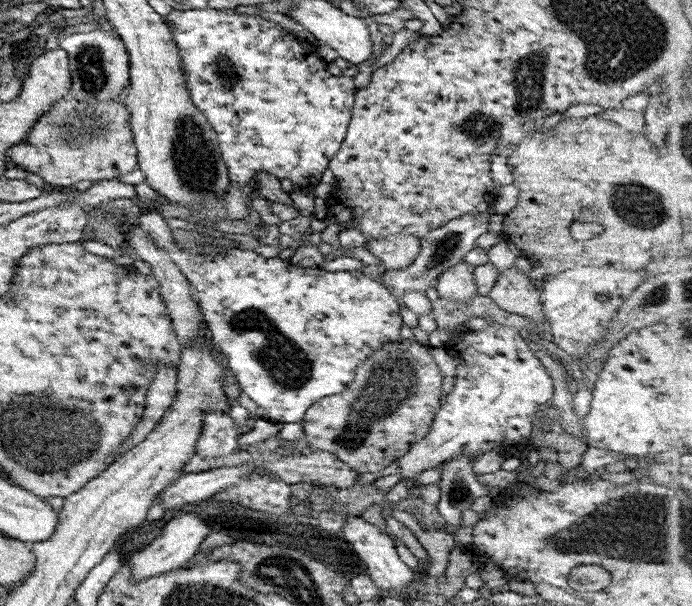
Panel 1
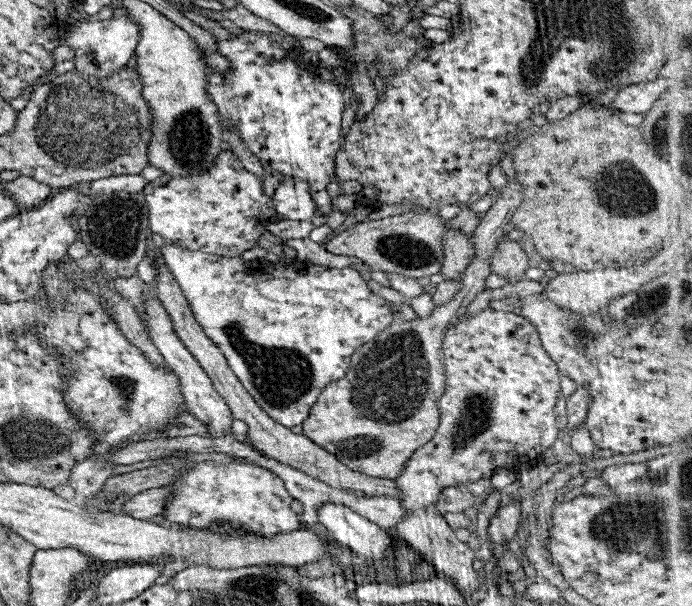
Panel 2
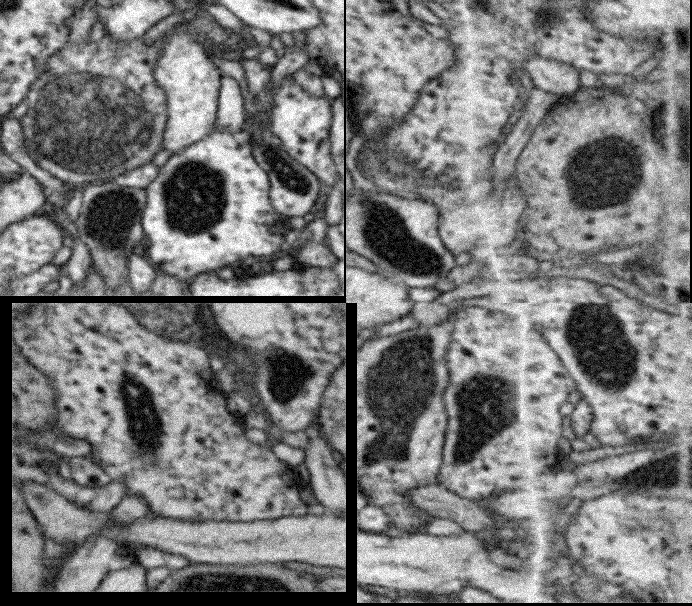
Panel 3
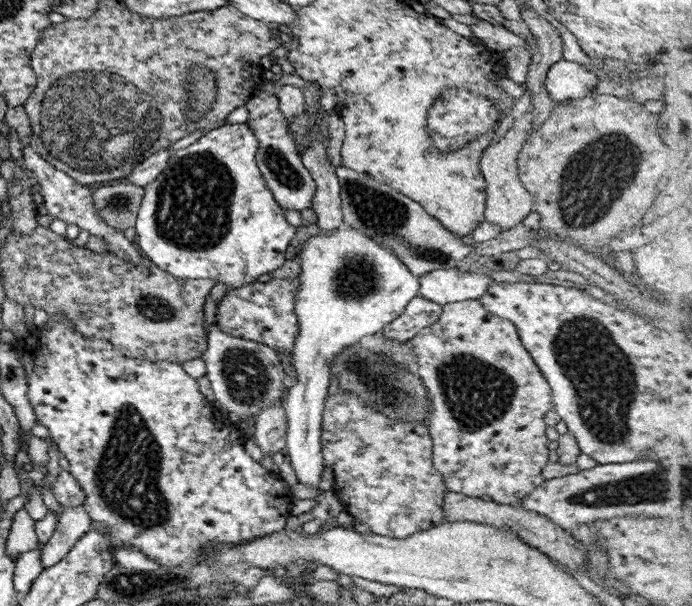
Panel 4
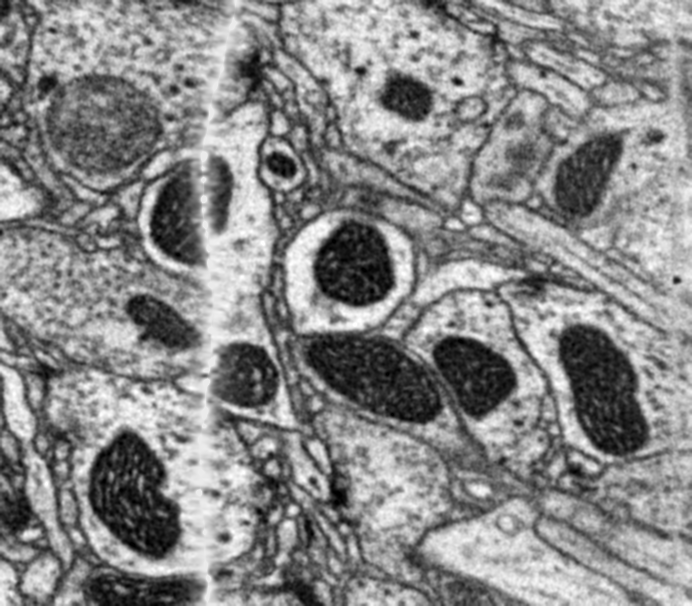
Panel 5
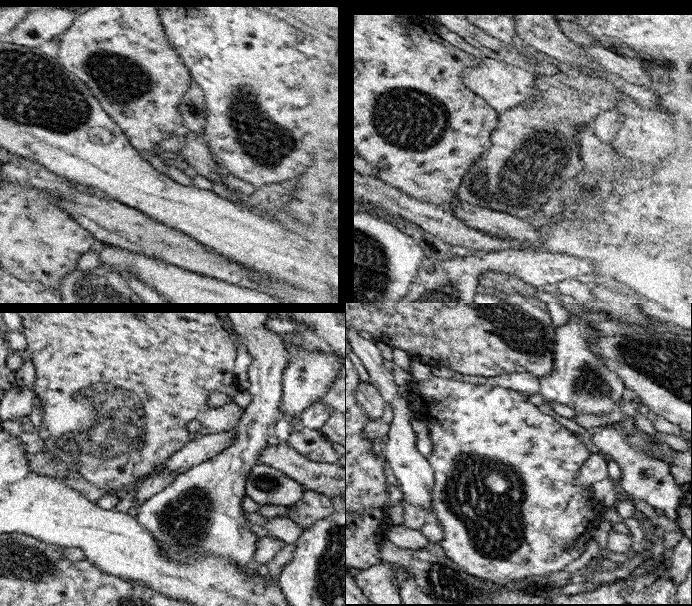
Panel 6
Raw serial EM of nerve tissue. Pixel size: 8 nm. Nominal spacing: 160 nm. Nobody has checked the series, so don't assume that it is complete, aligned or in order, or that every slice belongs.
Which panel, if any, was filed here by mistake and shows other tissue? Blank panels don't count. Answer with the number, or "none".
none

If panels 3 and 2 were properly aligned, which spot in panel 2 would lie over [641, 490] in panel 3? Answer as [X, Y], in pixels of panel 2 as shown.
[631, 500]

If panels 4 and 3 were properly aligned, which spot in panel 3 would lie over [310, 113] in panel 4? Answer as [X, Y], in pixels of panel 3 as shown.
[308, 112]

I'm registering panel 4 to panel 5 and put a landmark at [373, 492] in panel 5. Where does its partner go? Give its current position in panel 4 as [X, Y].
[373, 498]

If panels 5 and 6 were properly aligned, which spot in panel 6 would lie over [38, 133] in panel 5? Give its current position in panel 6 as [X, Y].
[37, 440]

